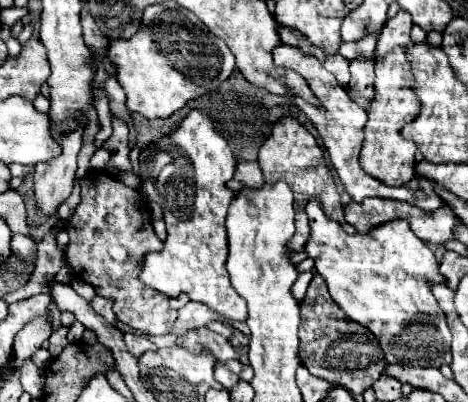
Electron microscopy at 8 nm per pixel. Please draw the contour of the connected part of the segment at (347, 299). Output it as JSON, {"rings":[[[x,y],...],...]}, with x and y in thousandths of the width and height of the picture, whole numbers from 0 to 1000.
{"rings":[[[665,498],[652,512],[652,527],[665,562],[665,587],[652,607],[652,627],[669,642],[673,672],[694,692],[707,741],[754,801],[767,801],[801,831],[818,866],[823,896],[831,905],[904,915],[942,915],[947,905],[964,905],[964,826],[951,801],[951,781],[921,726],[921,711],[951,706],[951,692],[938,677],[938,652],[925,622],[882,582],[874,552],[840,547],[797,567],[788,582],[741,582],[716,547],[690,532],[682,502]]]}

